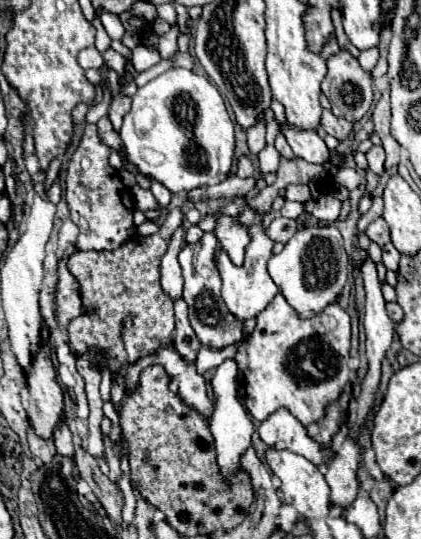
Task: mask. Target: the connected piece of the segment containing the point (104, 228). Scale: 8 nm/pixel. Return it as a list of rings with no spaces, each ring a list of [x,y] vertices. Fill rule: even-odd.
[[[85,124],[83,138],[69,160],[65,178],[65,200],[69,204],[71,220],[79,228],[75,242],[77,250],[115,250],[135,234],[133,196],[131,190],[123,186],[119,172],[109,166],[109,154],[111,148],[101,140],[97,124]]]

